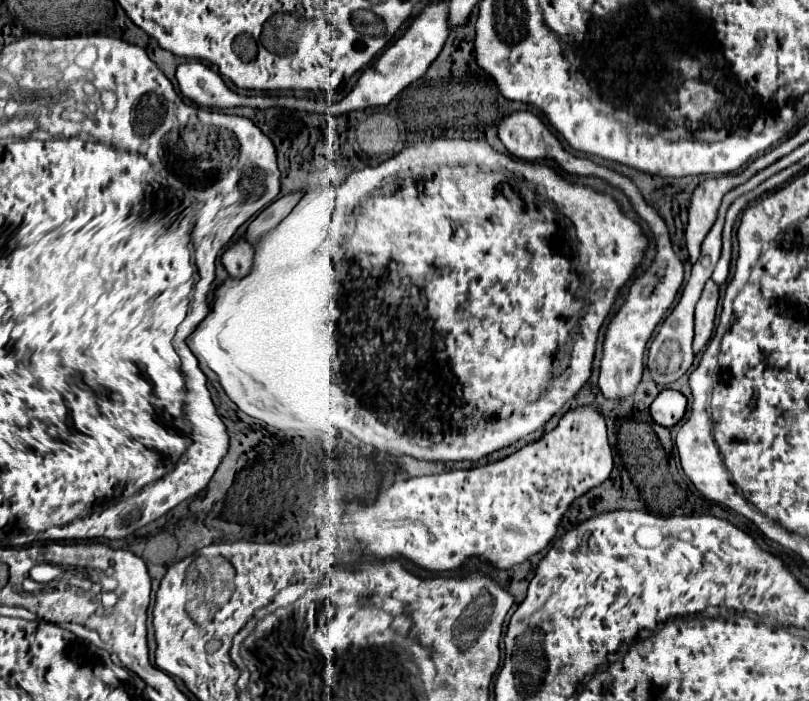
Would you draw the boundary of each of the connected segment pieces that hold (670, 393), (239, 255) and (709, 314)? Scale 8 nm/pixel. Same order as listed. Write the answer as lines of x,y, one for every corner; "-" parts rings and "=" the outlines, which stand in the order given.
664,389
658,393
654,403
650,405
652,419
662,427
676,425
686,411
686,397
680,391
=
238,235
232,245
222,255
222,265
232,277
244,277
252,267
254,247
248,243
246,235
=
708,279
704,285
702,297
696,303
696,337
694,337
694,351
700,353
706,345
706,341
712,335
714,329
714,317
716,317
716,305
718,305
718,285

